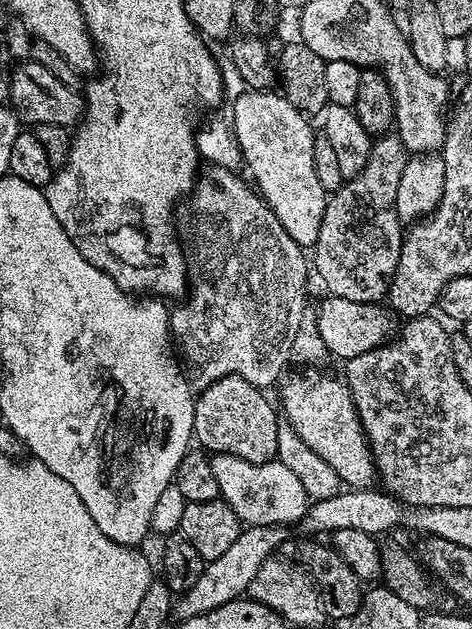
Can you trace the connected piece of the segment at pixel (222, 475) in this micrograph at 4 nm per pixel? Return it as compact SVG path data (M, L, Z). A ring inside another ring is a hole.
M217 453L212 457L214 467L214 479L218 479L220 497L231 509L236 512L245 526L251 525L286 525L295 526L295 521L303 522L308 516L310 498L306 487L302 485L298 475L290 471L290 467L283 465L279 459L273 459L262 463L250 463L246 459L238 459L238 455Z

